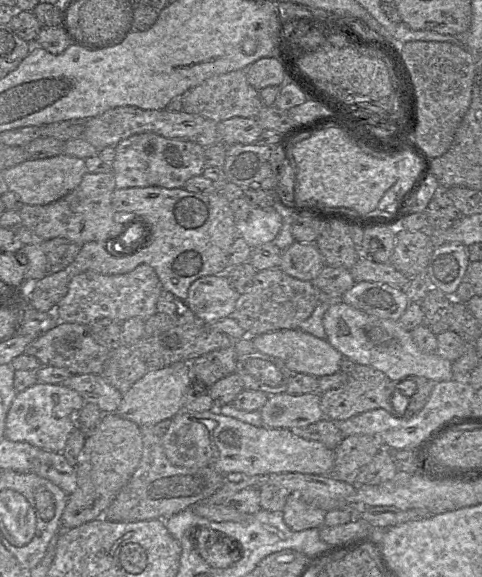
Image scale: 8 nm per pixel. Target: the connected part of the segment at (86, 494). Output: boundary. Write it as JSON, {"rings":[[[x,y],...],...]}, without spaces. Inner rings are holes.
{"rings":[[[117,413],[104,414],[93,433],[86,437],[79,454],[77,488],[68,496],[61,518],[61,532],[101,518],[138,468],[142,452],[141,428]]]}

